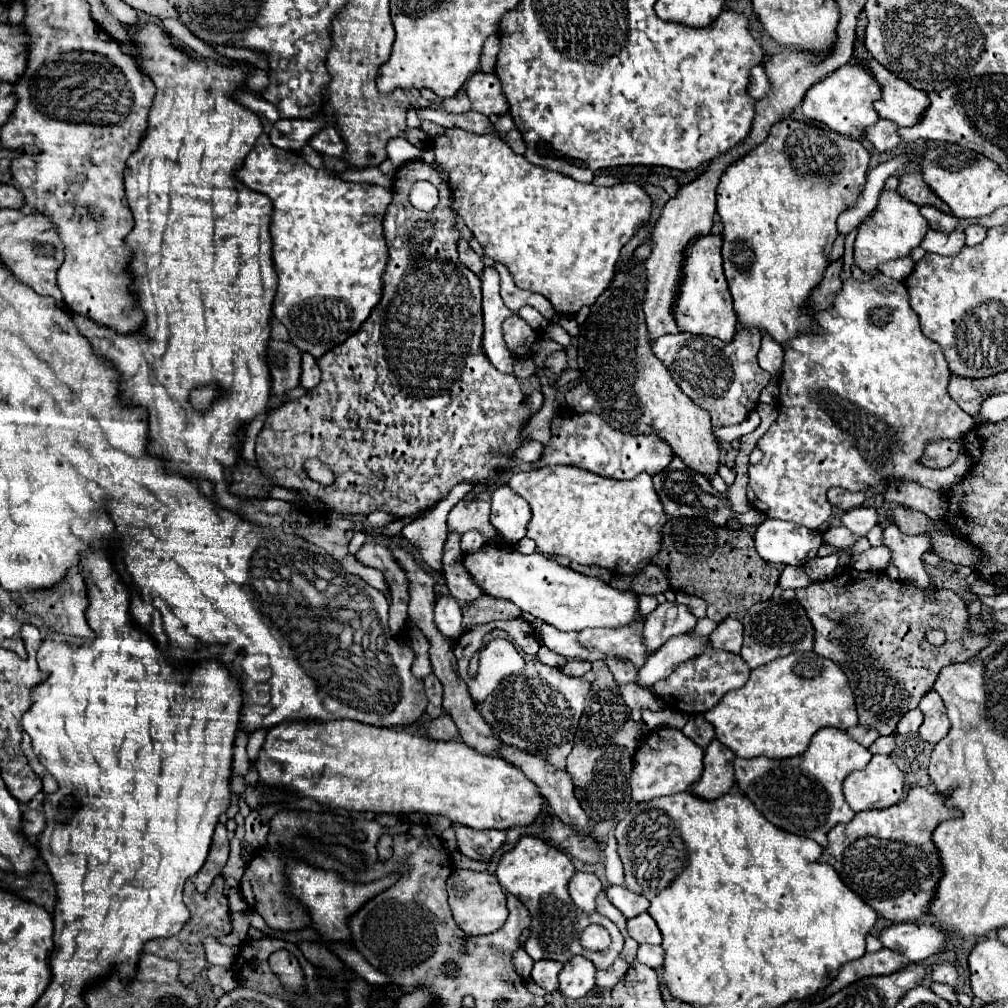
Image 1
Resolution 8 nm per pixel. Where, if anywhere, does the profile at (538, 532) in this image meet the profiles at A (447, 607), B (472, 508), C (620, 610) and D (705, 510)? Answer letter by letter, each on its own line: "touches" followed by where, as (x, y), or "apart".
A: apart
B: apart
C: touches (546, 554)
D: touches (658, 497)

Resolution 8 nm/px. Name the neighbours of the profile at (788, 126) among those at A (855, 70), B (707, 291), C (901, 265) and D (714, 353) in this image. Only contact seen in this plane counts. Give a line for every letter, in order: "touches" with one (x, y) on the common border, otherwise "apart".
A: touches (838, 133)
B: touches (727, 282)
C: apart
D: touches (751, 329)

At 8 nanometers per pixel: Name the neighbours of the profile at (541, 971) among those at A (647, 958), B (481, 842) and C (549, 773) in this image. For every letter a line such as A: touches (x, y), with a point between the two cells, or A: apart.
A: apart
B: apart
C: apart

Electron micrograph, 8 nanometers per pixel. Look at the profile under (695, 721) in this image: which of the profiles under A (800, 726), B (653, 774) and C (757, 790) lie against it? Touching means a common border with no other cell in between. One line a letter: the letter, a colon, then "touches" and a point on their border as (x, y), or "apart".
A: touches (711, 724)
B: touches (691, 739)
C: apart

